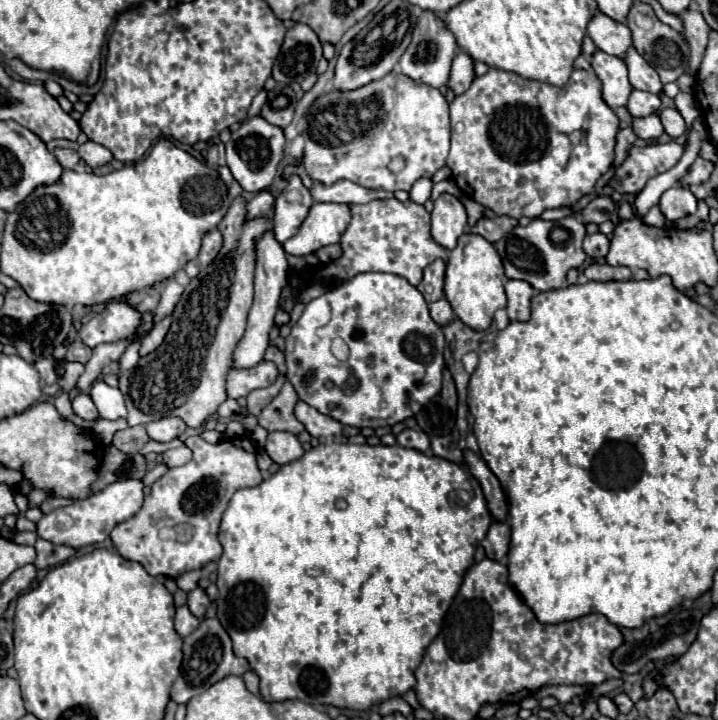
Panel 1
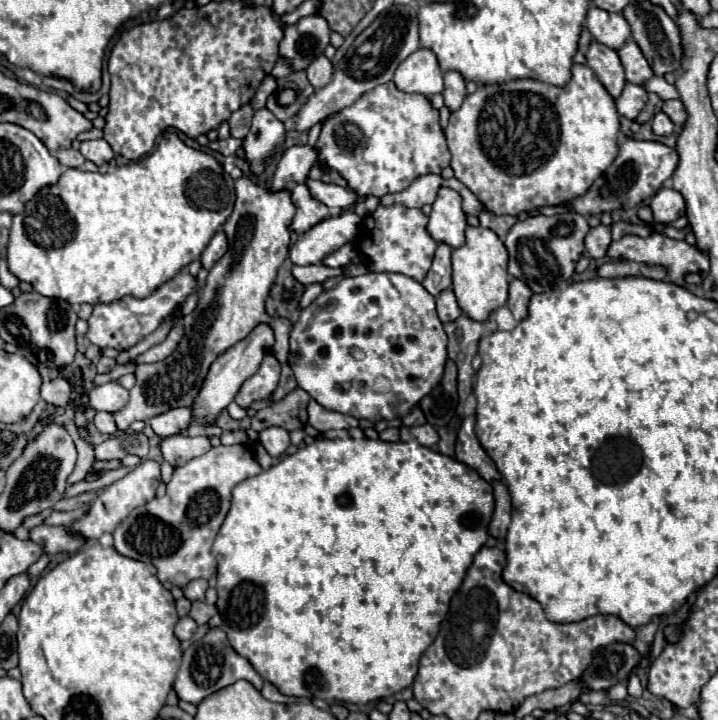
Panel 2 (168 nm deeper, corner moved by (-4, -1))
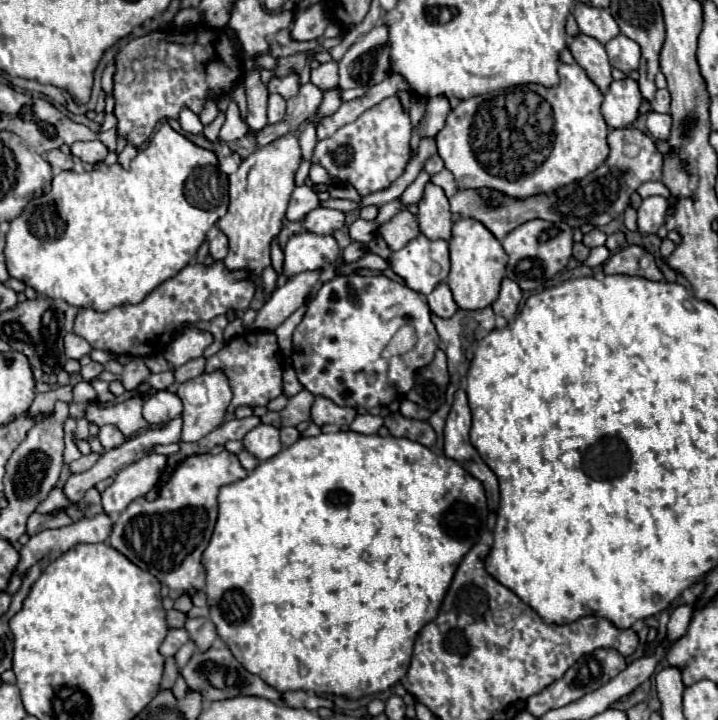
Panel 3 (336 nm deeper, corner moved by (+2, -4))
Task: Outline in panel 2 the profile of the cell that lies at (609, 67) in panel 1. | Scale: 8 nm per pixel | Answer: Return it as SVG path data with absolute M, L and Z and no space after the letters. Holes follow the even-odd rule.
M592 41L590 49L586 53L586 65L590 69L594 69L594 73L598 75L598 79L606 87L606 91L614 99L618 99L622 89L624 89L624 85L626 85L624 67L620 63L618 53L614 49L598 43L598 41Z

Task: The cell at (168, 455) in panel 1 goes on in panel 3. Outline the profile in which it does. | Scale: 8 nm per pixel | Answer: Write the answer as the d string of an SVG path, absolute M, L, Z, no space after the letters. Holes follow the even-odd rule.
M248 416L248 418L242 418L242 420L238 420L238 418L228 420L222 426L218 426L212 434L208 434L206 438L202 438L200 442L194 442L194 444L180 442L180 452L174 454L174 456L168 456L168 464L170 466L178 466L188 456L206 454L210 448L214 448L218 444L224 446L228 440L242 440L244 434L250 432L252 428L256 428L258 424L260 424L258 416Z

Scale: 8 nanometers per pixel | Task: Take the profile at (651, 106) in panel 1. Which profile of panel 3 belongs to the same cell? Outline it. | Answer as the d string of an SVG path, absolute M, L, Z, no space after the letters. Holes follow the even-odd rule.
M632 78L614 80L604 94L602 116L612 128L626 128L640 116L642 94L638 90L638 82Z

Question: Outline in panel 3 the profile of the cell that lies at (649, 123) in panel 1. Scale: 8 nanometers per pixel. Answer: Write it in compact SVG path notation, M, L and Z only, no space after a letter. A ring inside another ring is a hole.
M658 112L648 114L646 128L656 140L666 140L670 136L670 126L672 126L670 114L658 114Z

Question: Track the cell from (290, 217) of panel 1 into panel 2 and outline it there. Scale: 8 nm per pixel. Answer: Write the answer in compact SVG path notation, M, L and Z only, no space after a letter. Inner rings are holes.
M302 183L302 185L296 185L292 191L290 191L290 197L292 197L292 203L296 207L296 215L292 219L292 225L290 229L296 233L296 235L302 235L304 231L308 231L312 225L320 223L322 219L326 219L330 215L330 209L312 199L310 191L308 191L308 185Z

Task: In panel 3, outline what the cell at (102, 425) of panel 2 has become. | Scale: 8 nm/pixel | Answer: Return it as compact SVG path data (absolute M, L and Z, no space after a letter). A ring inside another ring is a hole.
M102 426L98 440L106 450L112 450L116 446L122 446L122 442L126 442L126 436L116 426Z

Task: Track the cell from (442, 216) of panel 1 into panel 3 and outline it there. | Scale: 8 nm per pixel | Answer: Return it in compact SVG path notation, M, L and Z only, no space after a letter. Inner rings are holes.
M428 182L416 206L418 206L418 212L414 214L414 218L418 220L420 232L430 240L438 240L438 238L448 240L452 230L452 222L450 222L452 212L444 190Z

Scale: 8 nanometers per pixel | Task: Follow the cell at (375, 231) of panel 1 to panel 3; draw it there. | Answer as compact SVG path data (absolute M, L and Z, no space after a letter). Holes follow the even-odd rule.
M404 210L398 216L394 216L390 222L382 224L380 234L386 238L390 250L400 250L412 238L416 238L420 234L420 230L418 230L418 224L416 224L414 216L408 210Z

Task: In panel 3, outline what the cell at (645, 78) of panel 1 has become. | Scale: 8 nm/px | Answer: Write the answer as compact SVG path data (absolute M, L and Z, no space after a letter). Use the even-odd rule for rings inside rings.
M618 34L610 42L606 42L606 52L608 52L610 64L622 70L624 74L630 74L638 68L640 46L634 40L626 38L624 34Z

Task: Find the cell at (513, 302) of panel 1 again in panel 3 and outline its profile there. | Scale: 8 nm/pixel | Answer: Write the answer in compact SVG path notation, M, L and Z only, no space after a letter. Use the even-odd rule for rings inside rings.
M504 278L502 280L502 288L500 288L500 294L498 298L492 302L492 310L494 314L498 316L504 316L506 320L512 320L516 310L518 310L518 302L522 300L522 290L520 286L510 280L510 278Z

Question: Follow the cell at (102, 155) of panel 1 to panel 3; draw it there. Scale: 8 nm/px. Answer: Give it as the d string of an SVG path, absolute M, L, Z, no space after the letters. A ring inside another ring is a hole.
M92 140L92 142L76 142L70 146L72 154L78 156L82 162L100 162L106 158L108 148L100 142L100 140Z

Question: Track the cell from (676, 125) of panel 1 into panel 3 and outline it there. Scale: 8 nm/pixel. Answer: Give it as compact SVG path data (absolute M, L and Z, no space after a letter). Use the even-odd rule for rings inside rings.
M656 90L656 98L652 102L652 110L654 112L670 112L670 92L664 90Z

